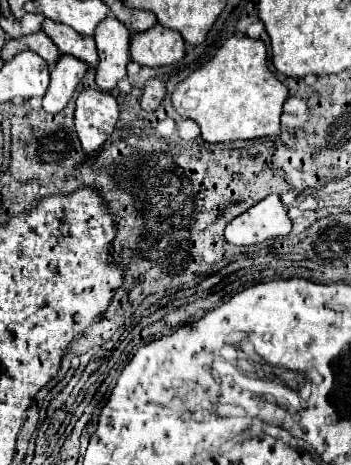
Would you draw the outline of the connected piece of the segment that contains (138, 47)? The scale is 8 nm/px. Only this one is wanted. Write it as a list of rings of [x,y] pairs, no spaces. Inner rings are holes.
[[[155,24],[151,30],[135,32],[129,40],[129,58],[141,66],[169,66],[185,56],[185,42],[175,30]]]

